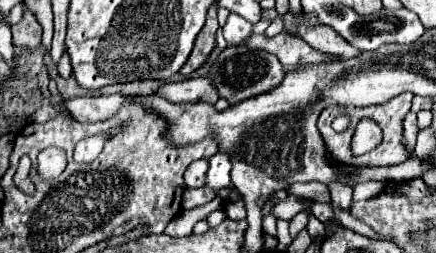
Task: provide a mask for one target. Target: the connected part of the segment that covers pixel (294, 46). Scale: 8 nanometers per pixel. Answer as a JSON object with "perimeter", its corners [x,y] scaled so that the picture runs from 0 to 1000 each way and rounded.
{"perimeter":[[[656,123],[638,130],[633,146],[615,154],[601,130],[596,138],[578,138],[569,154],[569,170],[560,170],[573,194],[610,194],[624,202],[647,257],[674,257],[674,249],[739,249],[743,217],[725,194],[716,194],[706,170],[697,170],[688,146],[674,146]]]}

